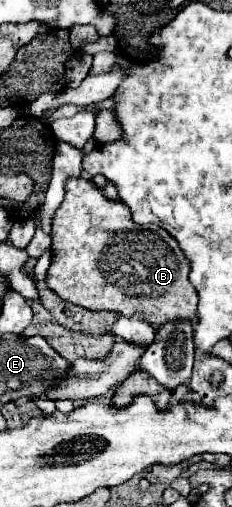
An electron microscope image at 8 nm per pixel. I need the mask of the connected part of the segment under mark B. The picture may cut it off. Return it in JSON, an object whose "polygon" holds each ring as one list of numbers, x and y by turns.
{"polygon":[[73,177,73,179,69,179,69,183,65,183,65,199,63,199,61,207,57,209,57,213,53,215,51,239,53,239,53,243,51,243,51,267,49,267,49,273,47,273,47,287,55,295,59,295,63,301,69,301,73,305,85,307,89,311,115,311,115,313,125,315,125,317,141,313,141,317,147,323,151,323,153,327,159,327,161,323,171,321,171,319,189,319,189,321,195,321,195,315,197,315,197,291,189,283,189,277,187,277,189,275,189,261,185,259,185,255,179,249,177,241,169,233,165,233,161,227,157,227,157,225,137,225,131,219,129,209,121,201,111,201,105,195,101,195,101,189,97,189,93,181,83,179,83,177]]}

